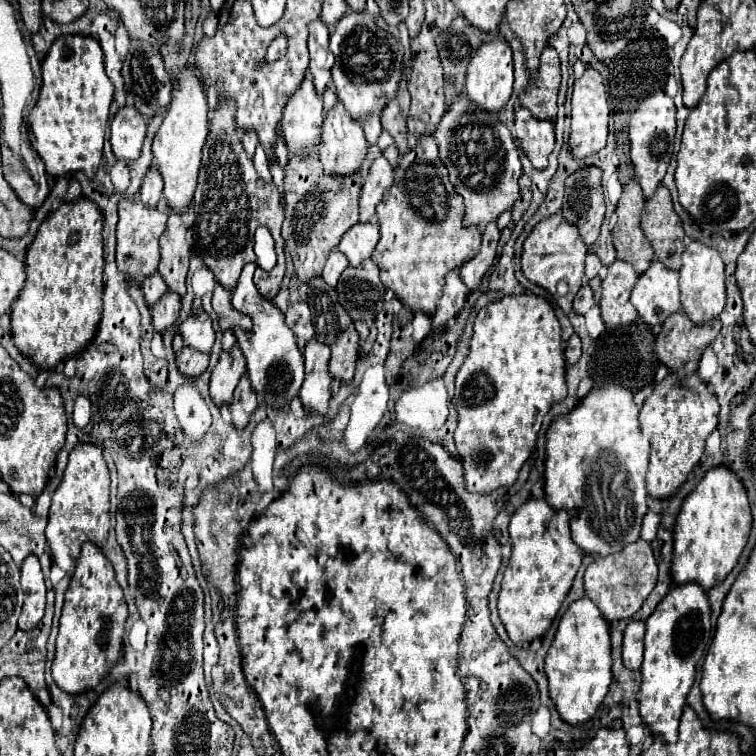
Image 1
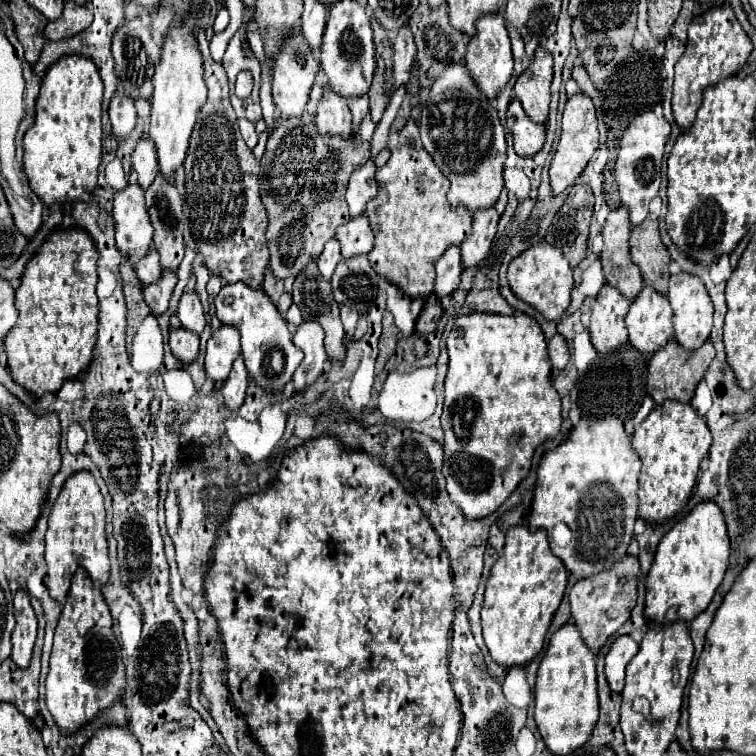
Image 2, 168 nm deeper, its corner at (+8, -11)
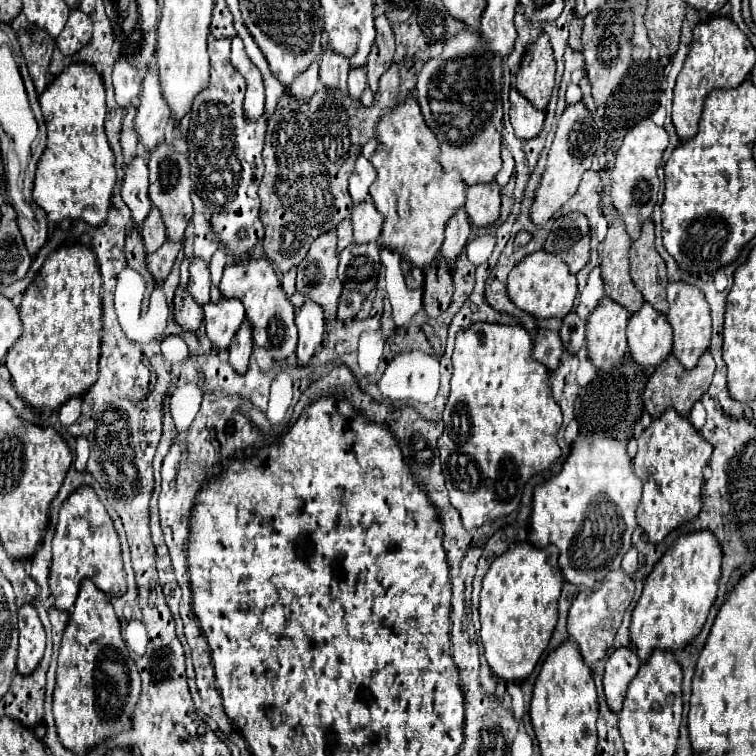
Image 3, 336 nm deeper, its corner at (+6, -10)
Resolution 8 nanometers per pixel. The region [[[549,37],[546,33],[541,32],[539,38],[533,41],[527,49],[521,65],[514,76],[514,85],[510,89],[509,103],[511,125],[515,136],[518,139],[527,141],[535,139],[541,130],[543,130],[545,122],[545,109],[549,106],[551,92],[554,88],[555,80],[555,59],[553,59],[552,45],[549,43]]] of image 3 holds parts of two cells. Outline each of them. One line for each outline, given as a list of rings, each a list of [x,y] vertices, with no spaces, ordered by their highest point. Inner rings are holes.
[[[541,32],[527,49],[514,76],[515,89],[537,110],[545,112],[549,106],[555,80],[555,59],[549,37]]]
[[[515,86],[510,89],[509,103],[511,103],[510,121],[515,136],[524,141],[535,139],[543,130],[545,113],[537,110],[532,103],[529,103],[529,100],[525,99],[515,89]]]

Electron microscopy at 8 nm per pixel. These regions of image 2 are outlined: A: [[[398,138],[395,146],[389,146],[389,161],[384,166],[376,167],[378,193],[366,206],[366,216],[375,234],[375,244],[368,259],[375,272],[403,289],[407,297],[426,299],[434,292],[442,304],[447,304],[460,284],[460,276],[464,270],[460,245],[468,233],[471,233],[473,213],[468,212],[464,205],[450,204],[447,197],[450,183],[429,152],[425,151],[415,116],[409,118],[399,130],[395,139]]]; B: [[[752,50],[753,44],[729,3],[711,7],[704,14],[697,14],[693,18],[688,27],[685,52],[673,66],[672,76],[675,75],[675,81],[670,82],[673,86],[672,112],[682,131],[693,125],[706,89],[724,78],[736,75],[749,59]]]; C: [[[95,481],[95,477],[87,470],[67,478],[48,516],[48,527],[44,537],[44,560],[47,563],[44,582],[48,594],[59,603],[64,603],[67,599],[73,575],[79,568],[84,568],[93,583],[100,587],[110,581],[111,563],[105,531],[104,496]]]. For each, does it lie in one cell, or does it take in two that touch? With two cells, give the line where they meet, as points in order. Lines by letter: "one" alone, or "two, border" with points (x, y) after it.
A: two, border (459, 245), (451, 245), (434, 263), (434, 291)
B: one
C: one

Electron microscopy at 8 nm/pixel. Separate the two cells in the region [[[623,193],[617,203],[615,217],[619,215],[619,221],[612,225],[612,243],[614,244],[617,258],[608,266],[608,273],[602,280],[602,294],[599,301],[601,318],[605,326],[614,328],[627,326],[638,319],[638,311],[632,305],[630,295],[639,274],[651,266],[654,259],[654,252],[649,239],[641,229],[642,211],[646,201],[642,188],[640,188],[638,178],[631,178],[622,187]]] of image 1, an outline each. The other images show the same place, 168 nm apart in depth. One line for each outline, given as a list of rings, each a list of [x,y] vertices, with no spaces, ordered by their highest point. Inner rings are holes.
[[[631,178],[622,187],[623,193],[617,203],[615,217],[619,221],[612,225],[612,243],[618,259],[631,263],[637,274],[645,273],[654,259],[649,239],[641,229],[642,211],[646,201],[638,178]]]
[[[614,259],[602,280],[599,301],[601,318],[605,326],[614,328],[627,326],[638,319],[638,311],[632,305],[630,295],[639,277],[635,267],[622,259]]]

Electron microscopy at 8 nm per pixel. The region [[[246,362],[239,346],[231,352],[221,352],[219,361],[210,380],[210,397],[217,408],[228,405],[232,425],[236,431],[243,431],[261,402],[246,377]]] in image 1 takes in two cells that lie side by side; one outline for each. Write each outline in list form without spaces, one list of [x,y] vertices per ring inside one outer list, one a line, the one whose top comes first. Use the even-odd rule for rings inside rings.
[[[239,346],[234,347],[231,352],[221,352],[217,366],[211,372],[209,389],[210,397],[217,408],[231,405],[235,389],[245,374],[246,362]]]
[[[246,375],[239,383],[240,385],[235,389],[234,400],[228,406],[229,411],[231,411],[232,425],[234,425],[236,431],[241,432],[251,425],[251,420],[261,402],[259,402],[258,396],[251,388]]]

